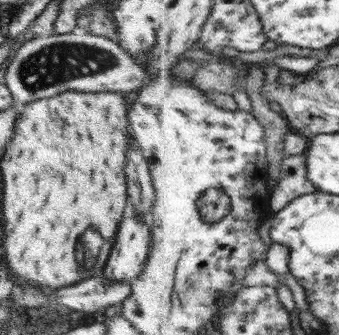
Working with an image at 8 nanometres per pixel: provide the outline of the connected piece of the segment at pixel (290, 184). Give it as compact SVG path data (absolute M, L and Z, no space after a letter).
M306 153L283 159L280 170L281 179L272 189L270 196L274 211L283 210L292 200L318 190L317 185L308 177Z

